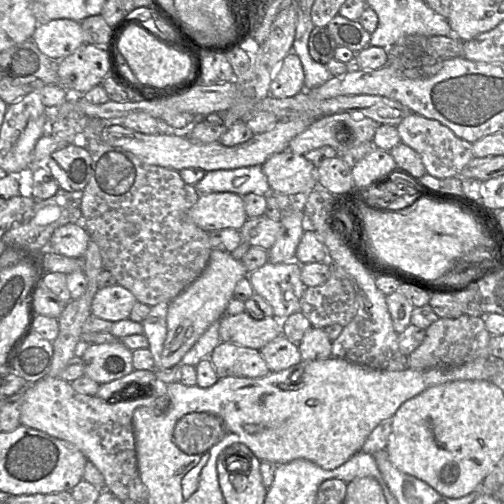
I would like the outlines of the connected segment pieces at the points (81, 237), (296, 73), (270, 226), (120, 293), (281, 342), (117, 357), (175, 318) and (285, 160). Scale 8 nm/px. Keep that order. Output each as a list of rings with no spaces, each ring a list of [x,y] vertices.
[[[69,223],[53,232],[48,249],[66,257],[83,259],[89,241],[82,223]]]
[[[295,53],[287,54],[276,69],[271,84],[270,95],[275,98],[292,97],[304,90],[304,71]]]
[[[265,215],[248,218],[239,230],[242,242],[248,242],[251,246],[258,246],[267,251],[276,242],[281,230],[280,221],[274,221]]]
[[[114,286],[99,288],[91,304],[92,315],[111,322],[129,319],[136,297],[125,287]]]
[[[283,334],[261,348],[260,353],[271,372],[285,370],[302,361],[298,344],[290,341]]]
[[[121,340],[90,344],[83,356],[84,375],[99,384],[122,378],[134,370],[132,352]]]
[[[212,249],[202,274],[168,304],[167,335],[158,369],[171,369],[182,360],[207,328],[226,314],[236,284],[248,275],[242,261],[234,259],[227,251]]]
[[[285,150],[270,156],[261,167],[270,189],[294,198],[295,204],[316,188],[316,168],[304,155]]]

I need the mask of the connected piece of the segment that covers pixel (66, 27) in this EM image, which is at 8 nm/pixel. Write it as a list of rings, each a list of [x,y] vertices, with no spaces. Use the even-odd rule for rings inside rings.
[[[70,19],[39,22],[31,40],[53,61],[60,61],[85,44],[80,23]]]

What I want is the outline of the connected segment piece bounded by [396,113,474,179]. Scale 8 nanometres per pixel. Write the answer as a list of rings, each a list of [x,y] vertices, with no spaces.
[[[411,113],[396,128],[401,142],[420,155],[426,172],[436,178],[443,179],[459,175],[463,167],[474,157],[472,143],[457,137],[450,128],[435,119]]]

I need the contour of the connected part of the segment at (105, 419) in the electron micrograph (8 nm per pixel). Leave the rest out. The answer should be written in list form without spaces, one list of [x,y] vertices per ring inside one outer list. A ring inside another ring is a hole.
[[[45,376],[22,391],[20,424],[43,431],[76,446],[104,476],[104,487],[121,501],[129,498],[128,484],[138,472],[133,413],[138,407],[155,406],[155,397],[109,403],[76,392],[59,377]]]

